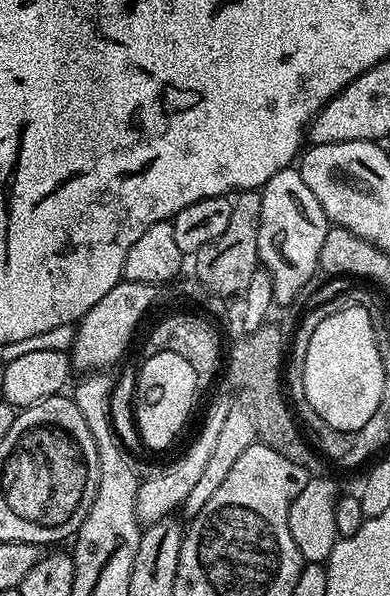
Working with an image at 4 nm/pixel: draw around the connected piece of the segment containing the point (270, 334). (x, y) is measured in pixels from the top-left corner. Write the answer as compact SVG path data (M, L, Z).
M267 321L255 332L243 334L241 338L231 351L229 348L228 371L230 367L231 377L246 390L246 395L250 398L248 407L254 413L258 439L276 449L276 453L288 457L288 461L306 468L311 473L317 472L319 456L304 438L291 404L284 394L284 356L288 351L288 343L287 340L282 340L281 329L273 321Z

